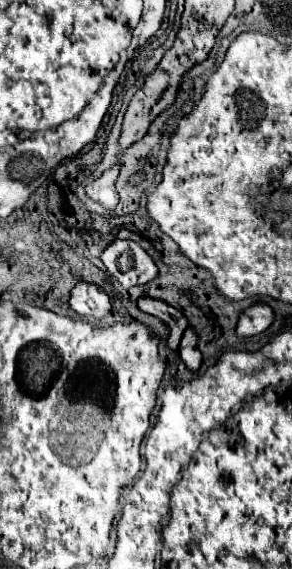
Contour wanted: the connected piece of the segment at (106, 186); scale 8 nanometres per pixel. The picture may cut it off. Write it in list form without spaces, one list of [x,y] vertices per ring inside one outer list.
[[[114,163],[108,171],[102,173],[102,177],[98,177],[96,181],[86,185],[86,195],[92,201],[100,203],[106,211],[114,211],[118,205],[118,193],[114,187],[114,183],[118,179],[118,171],[120,171],[120,167],[118,167],[118,163]]]

